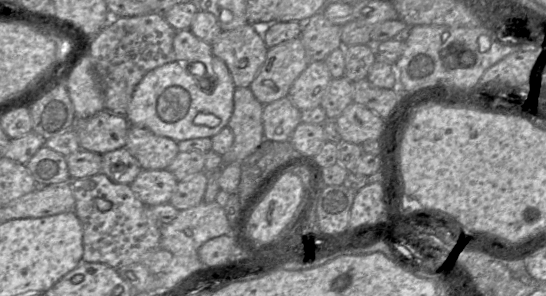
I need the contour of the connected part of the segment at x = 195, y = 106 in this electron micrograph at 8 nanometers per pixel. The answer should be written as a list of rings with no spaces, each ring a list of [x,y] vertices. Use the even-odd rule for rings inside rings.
[[[207,56],[203,59],[199,59],[199,62],[194,62],[194,63],[204,64],[206,68],[206,76],[210,81],[210,89],[202,90],[200,88],[199,81],[195,77],[193,77],[191,74],[189,74],[189,72],[187,71],[187,68],[184,65],[182,65],[182,62],[173,61],[173,62],[166,63],[162,66],[159,66],[147,72],[143,76],[143,78],[140,80],[140,82],[136,85],[133,91],[133,94],[132,94],[132,97],[131,97],[131,100],[130,100],[130,103],[128,105],[128,108],[126,110],[126,115],[125,115],[130,125],[144,127],[148,129],[149,131],[151,131],[152,133],[154,133],[155,135],[167,137],[176,142],[180,142],[183,140],[189,140],[189,139],[196,139],[196,138],[212,138],[213,136],[218,134],[224,127],[226,127],[233,113],[233,107],[234,107],[233,96],[234,96],[234,91],[236,88],[234,86],[231,74],[226,64],[221,59],[215,56]]]

